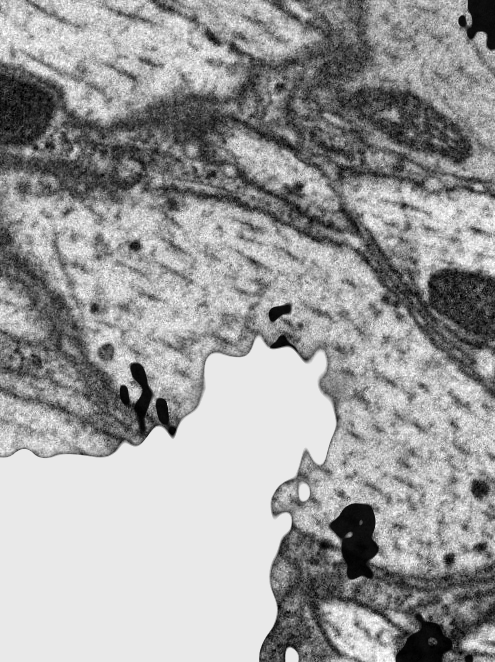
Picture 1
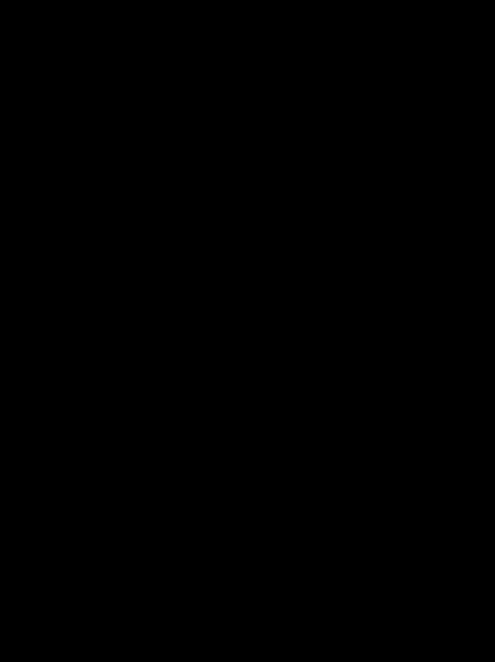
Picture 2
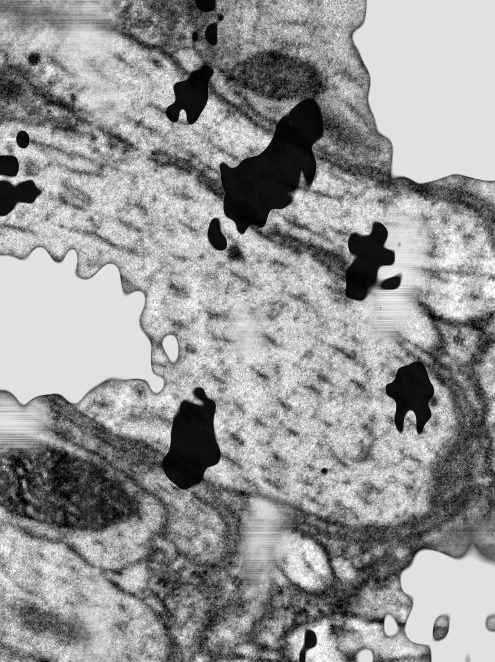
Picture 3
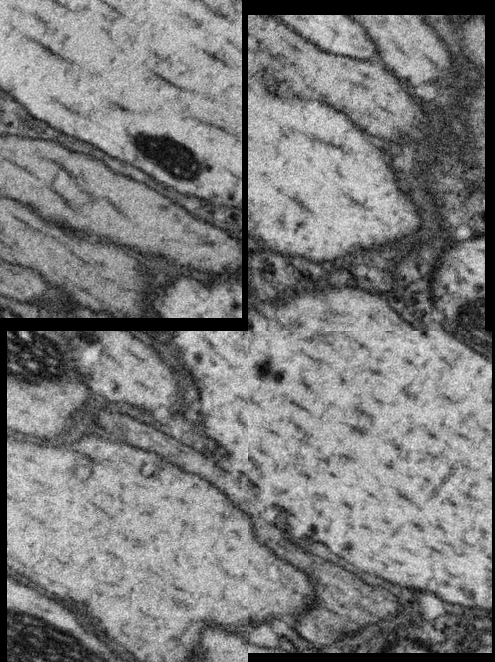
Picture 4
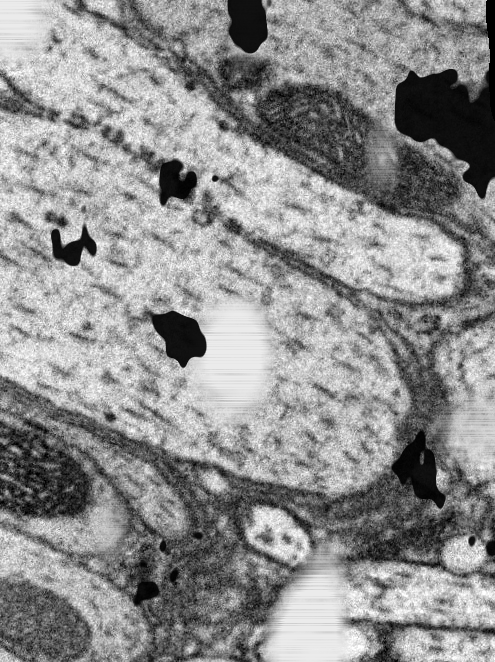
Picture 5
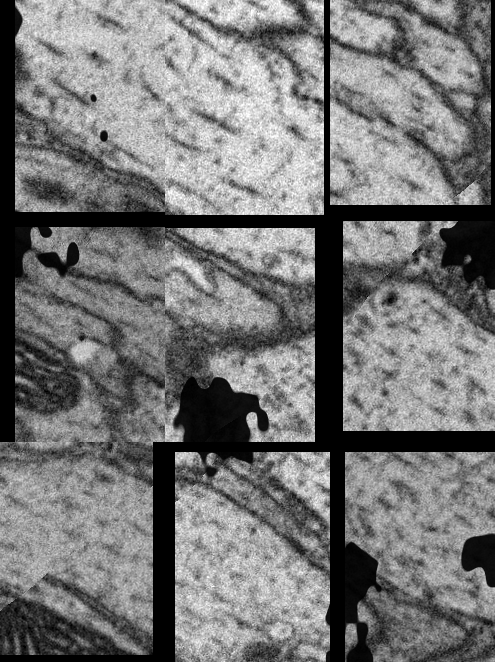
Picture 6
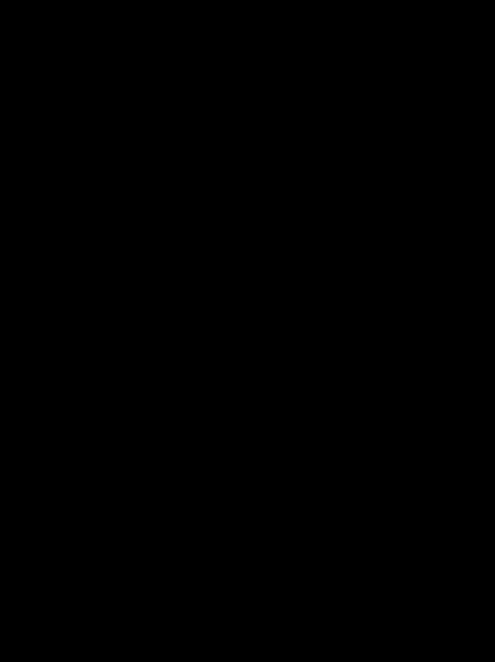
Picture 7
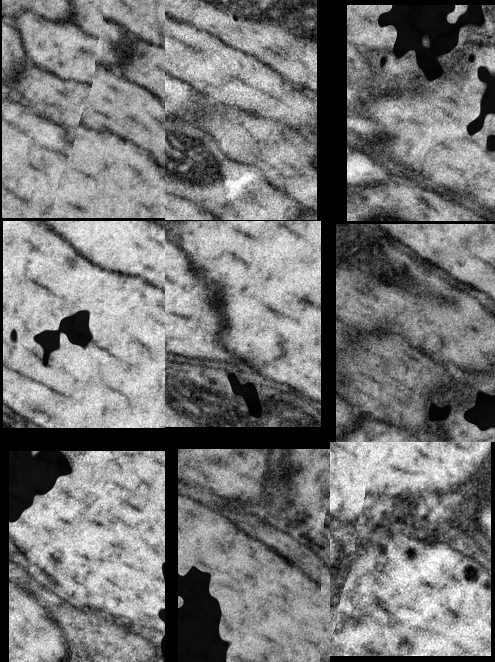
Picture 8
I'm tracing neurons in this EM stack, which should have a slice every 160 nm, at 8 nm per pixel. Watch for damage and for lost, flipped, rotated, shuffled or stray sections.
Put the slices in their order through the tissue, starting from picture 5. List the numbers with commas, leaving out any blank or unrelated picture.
5, 3, 1, 4, 6, 8

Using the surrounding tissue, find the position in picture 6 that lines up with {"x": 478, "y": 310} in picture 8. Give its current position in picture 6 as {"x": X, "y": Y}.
{"x": 283, "y": 313}

